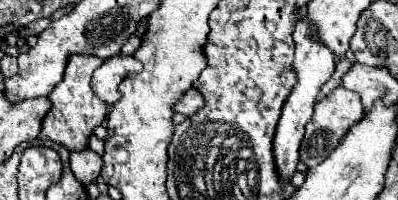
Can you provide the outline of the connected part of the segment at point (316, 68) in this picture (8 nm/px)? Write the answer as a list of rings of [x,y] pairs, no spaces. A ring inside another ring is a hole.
[[[300,19],[296,23],[294,43],[296,43],[294,71],[296,71],[298,83],[282,107],[282,115],[276,125],[276,133],[274,133],[274,141],[272,141],[274,143],[272,145],[274,165],[276,165],[276,171],[278,171],[278,177],[282,183],[288,183],[296,171],[296,163],[299,162],[300,141],[304,137],[306,123],[312,117],[312,107],[316,103],[320,87],[332,77],[332,73],[336,69],[334,55],[326,49],[326,45],[320,39],[314,37],[314,23],[310,19]]]

